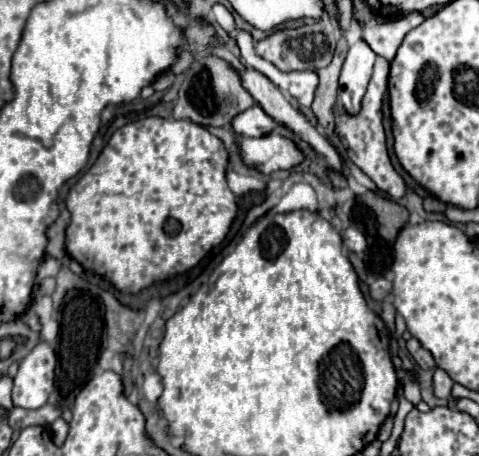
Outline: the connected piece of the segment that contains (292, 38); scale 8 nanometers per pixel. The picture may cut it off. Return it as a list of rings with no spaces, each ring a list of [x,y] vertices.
[[[322,16],[318,20],[318,24],[312,24],[312,28],[302,26],[302,28],[294,28],[294,30],[276,30],[274,34],[270,34],[268,38],[264,38],[256,44],[256,54],[262,56],[264,60],[272,62],[282,72],[316,70],[316,68],[324,68],[330,64],[332,54],[336,50],[338,36],[340,36],[340,32],[338,32],[336,24],[328,16]]]

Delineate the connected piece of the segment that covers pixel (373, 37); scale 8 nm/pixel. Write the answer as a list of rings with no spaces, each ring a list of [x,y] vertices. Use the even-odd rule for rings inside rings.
[[[408,12],[400,20],[394,22],[384,22],[376,26],[362,26],[362,38],[370,44],[370,48],[384,56],[386,60],[392,60],[398,46],[402,44],[402,38],[416,26],[424,22],[422,12]]]

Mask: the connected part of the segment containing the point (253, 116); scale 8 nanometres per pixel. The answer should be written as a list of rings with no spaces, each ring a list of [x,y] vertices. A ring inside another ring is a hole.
[[[252,106],[244,110],[240,116],[236,116],[236,120],[232,120],[232,130],[240,136],[258,138],[258,136],[266,136],[274,128],[276,128],[276,122],[270,116],[266,116],[260,106]]]

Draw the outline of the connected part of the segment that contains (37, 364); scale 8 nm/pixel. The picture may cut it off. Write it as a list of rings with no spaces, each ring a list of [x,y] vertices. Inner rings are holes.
[[[44,340],[20,362],[18,374],[14,376],[12,402],[20,408],[40,408],[48,402],[54,388],[56,354]]]

